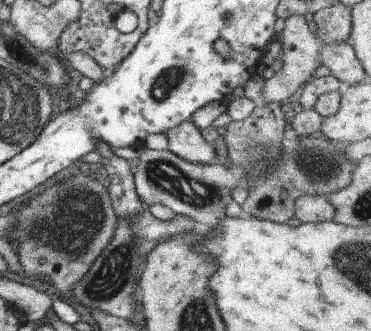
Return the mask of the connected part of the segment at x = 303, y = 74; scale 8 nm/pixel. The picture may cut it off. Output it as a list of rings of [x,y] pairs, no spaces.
[[[291,16],[284,20],[283,29],[280,31],[280,58],[282,67],[279,71],[269,72],[264,89],[262,90],[261,101],[286,102],[293,99],[304,87],[304,85],[313,79],[315,69],[322,65],[320,62],[320,44],[314,33],[310,30],[310,25],[305,22],[303,16]]]

